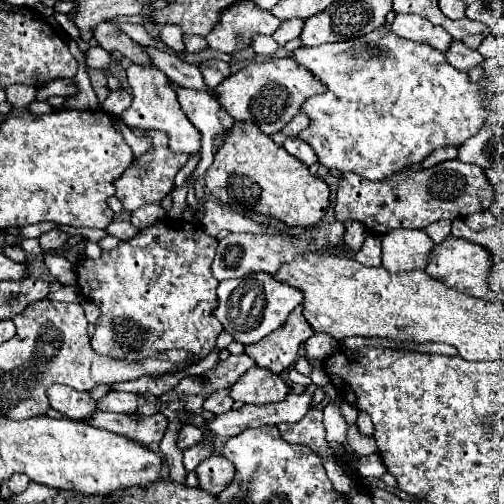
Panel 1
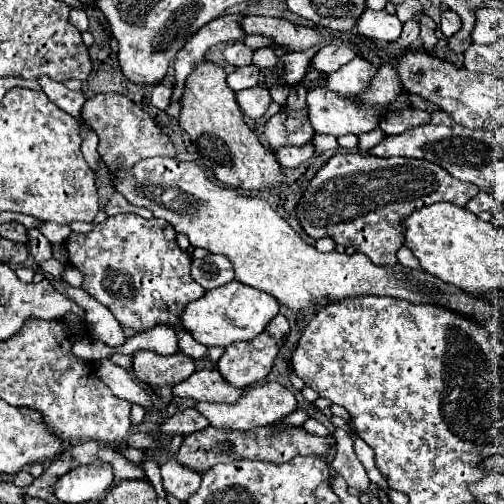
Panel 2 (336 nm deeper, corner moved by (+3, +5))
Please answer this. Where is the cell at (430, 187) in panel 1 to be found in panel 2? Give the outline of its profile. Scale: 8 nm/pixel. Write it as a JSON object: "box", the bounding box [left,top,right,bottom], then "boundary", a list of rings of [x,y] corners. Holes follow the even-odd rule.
{"box":[297,154,479,264],"boundary":[[[335,154],[327,160],[327,164],[315,174],[311,180],[307,192],[303,194],[299,206],[297,206],[297,218],[301,220],[303,230],[311,238],[323,238],[331,236],[337,244],[353,246],[357,252],[363,252],[369,256],[375,264],[395,264],[395,252],[403,244],[405,238],[405,226],[403,220],[413,214],[415,210],[421,210],[423,206],[429,206],[433,202],[451,202],[455,206],[465,206],[475,194],[479,192],[477,186],[469,182],[455,180],[447,170],[441,166],[417,160],[417,158],[379,158],[371,154]]]}

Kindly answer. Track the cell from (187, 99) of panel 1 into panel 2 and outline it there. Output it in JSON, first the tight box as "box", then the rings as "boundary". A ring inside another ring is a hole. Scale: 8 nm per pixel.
{"box":[151,84,173,110],"boundary":[[[157,84],[157,86],[153,88],[151,102],[153,102],[153,106],[157,106],[159,110],[165,110],[165,108],[171,104],[171,96],[173,96],[173,90],[171,90],[171,86]]]}

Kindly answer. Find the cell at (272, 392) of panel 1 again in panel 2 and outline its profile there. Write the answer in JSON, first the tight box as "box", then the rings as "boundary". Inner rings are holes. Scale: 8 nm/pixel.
{"box":[173,370,245,404],"boundary":[[[197,370],[181,384],[173,386],[173,396],[193,398],[197,402],[233,404],[245,390],[229,384],[217,370]]]}

